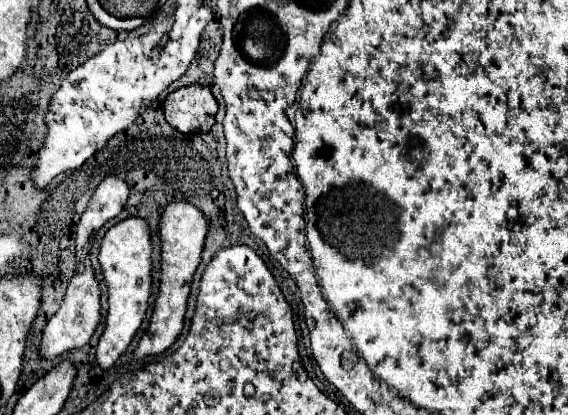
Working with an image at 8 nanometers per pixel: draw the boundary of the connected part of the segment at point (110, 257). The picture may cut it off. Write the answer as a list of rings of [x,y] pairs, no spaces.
[[[128,217],[110,227],[102,239],[98,259],[108,285],[108,317],[96,347],[96,361],[102,369],[108,369],[132,343],[148,311],[152,293],[152,237],[148,223],[140,217]]]

